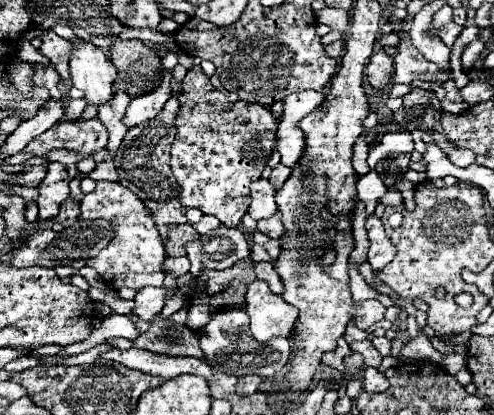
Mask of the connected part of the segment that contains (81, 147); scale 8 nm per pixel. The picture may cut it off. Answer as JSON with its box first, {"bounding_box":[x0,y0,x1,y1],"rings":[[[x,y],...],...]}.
{"bounding_box":[26,117,108,157],"rings":[[[98,117],[76,123],[76,121],[60,121],[46,133],[38,135],[28,143],[26,151],[44,157],[52,149],[74,149],[80,153],[94,153],[104,149],[108,143],[108,133]]]}

